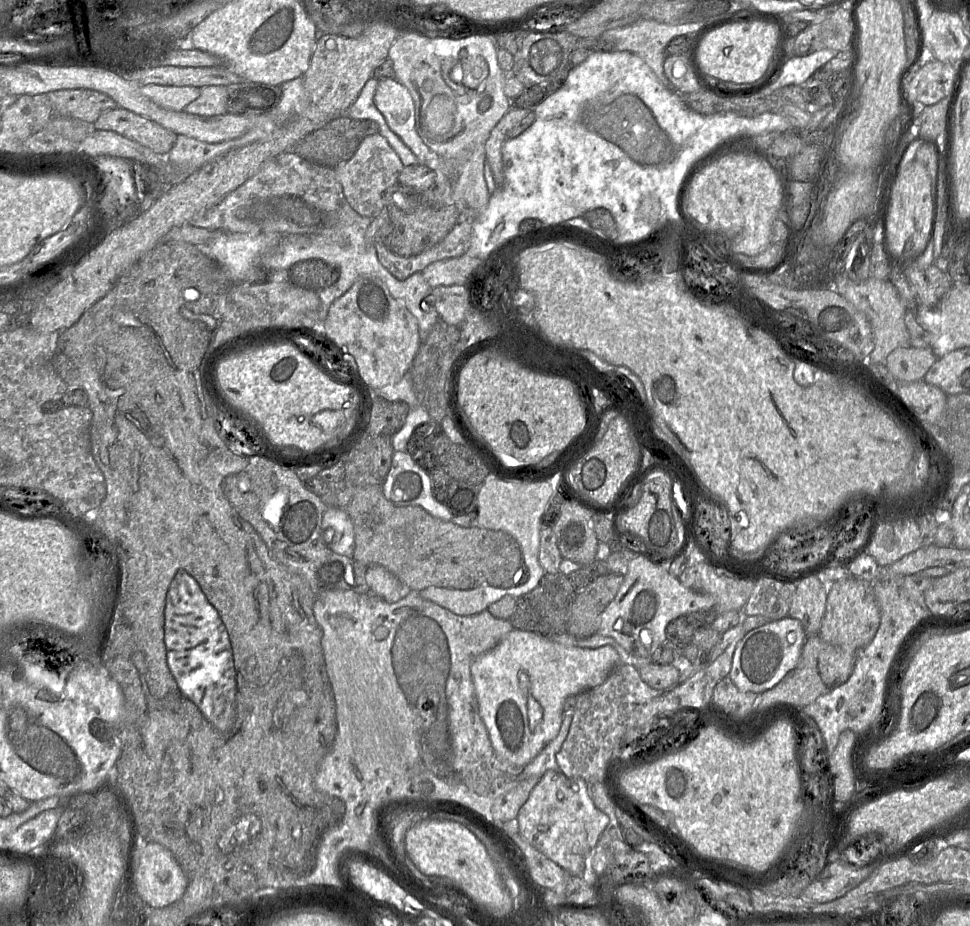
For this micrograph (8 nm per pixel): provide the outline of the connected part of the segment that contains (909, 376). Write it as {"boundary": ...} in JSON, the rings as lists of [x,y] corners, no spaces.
{"boundary":[[[907,346],[894,349],[885,365],[898,382],[914,382],[922,380],[937,359],[931,348]]]}

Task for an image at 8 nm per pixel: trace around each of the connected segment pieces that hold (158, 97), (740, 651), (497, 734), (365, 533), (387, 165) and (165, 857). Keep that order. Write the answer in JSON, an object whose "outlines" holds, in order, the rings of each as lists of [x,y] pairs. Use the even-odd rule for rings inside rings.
{"outlines":[[[[141,86],[141,92],[158,106],[172,111],[184,108],[200,96],[200,88],[194,86]]],[[[786,616],[748,632],[738,643],[729,673],[740,691],[762,693],[778,684],[798,664],[807,633],[802,623]]],[[[520,629],[504,635],[492,649],[476,657],[471,664],[479,713],[497,754],[515,765],[531,762],[559,733],[565,699],[601,685],[619,664],[619,654],[610,645],[598,648],[565,646],[548,636]]],[[[343,483],[330,486],[330,492],[320,498],[327,507],[337,507],[350,517],[355,543],[352,558],[365,567],[384,567],[411,591],[422,591],[428,587],[471,589],[481,584],[510,588],[526,581],[520,547],[514,537],[504,531],[480,526],[462,527],[452,521],[435,518],[421,507],[396,506],[384,497],[380,485],[355,487]]],[[[377,132],[363,138],[354,156],[334,169],[351,207],[360,215],[374,219],[384,211],[384,192],[398,182],[404,167],[387,139]]],[[[138,828],[133,858],[135,890],[148,909],[159,909],[180,900],[188,885],[188,876],[173,854],[164,846],[145,840]]]]}

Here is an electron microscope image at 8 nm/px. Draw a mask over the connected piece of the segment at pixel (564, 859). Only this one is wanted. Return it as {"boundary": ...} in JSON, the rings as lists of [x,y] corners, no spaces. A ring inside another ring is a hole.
{"boundary":[[[549,770],[532,789],[527,801],[520,808],[517,821],[520,835],[533,847],[562,867],[571,876],[581,876],[594,856],[596,844],[609,824],[609,817],[598,810],[587,790],[585,780],[568,777],[560,771]]]}

